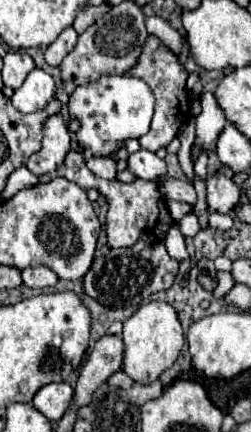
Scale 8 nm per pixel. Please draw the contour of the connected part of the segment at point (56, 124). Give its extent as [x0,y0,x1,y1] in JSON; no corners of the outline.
[26,114,70,176]

